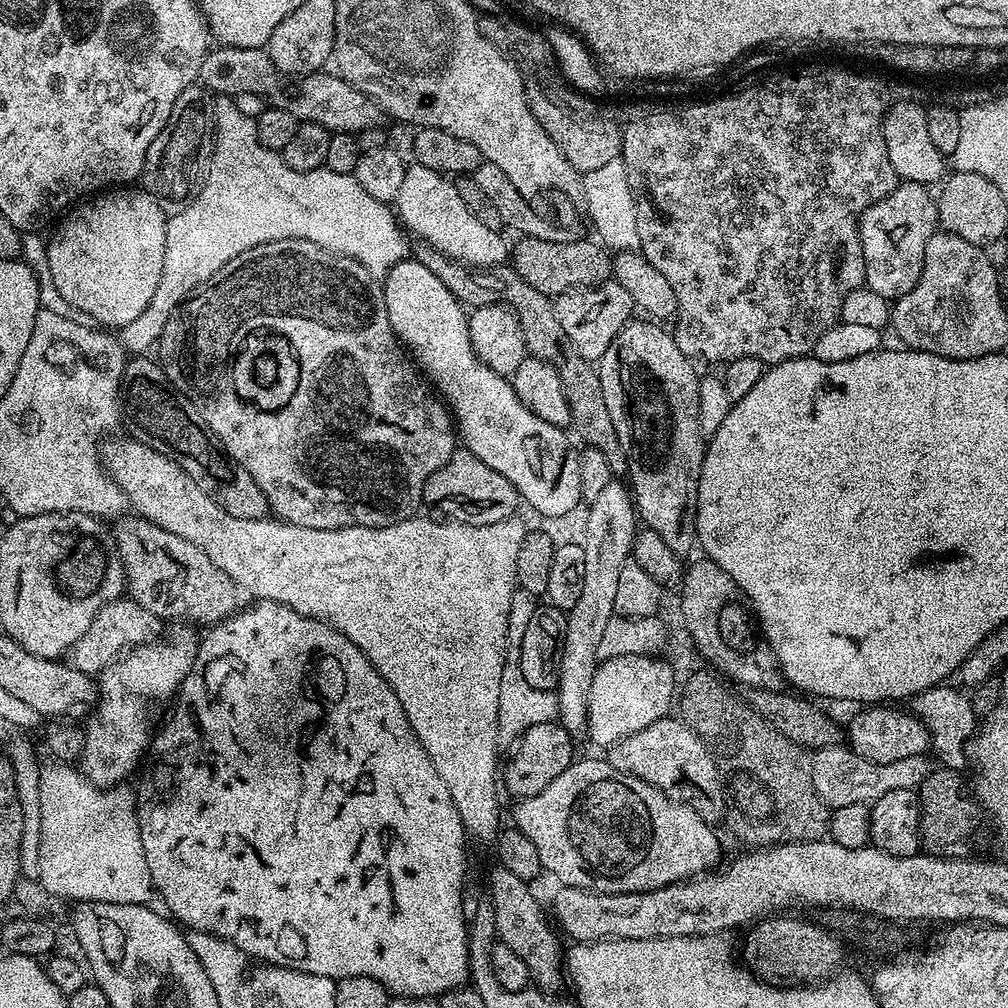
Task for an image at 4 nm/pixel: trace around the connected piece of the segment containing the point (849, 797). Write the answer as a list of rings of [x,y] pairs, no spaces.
[[[833,746],[815,749],[811,753],[811,757],[814,790],[820,801],[827,804],[832,810],[851,804],[871,805],[873,800],[882,798],[882,794],[890,794],[890,790],[919,789],[920,784],[927,778],[930,771],[927,755],[879,764],[862,758],[847,746]]]

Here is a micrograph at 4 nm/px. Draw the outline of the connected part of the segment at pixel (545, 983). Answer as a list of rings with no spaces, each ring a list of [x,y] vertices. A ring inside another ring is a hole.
[[[499,866],[488,876],[488,892],[492,895],[492,920],[496,923],[499,943],[510,946],[532,975],[531,983],[541,990],[556,990],[562,980],[562,948],[561,937],[555,936],[544,918],[544,912],[531,892],[529,881],[510,874],[510,870]]]

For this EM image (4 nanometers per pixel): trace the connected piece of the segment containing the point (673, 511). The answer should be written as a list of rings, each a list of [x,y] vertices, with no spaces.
[[[639,318],[629,320],[624,325],[624,329],[614,338],[614,342],[610,342],[610,346],[603,358],[598,361],[602,398],[606,398],[606,410],[610,410],[610,419],[613,420],[614,426],[618,430],[618,438],[626,441],[626,451],[629,459],[627,475],[629,477],[632,476],[632,480],[630,479],[630,491],[634,497],[634,505],[643,527],[654,530],[654,534],[658,534],[658,538],[662,538],[662,542],[666,542],[666,546],[670,546],[670,550],[674,550],[676,556],[684,558],[687,557],[687,552],[694,548],[694,545],[697,543],[696,499],[698,498],[698,482],[696,480],[699,478],[700,471],[702,470],[702,458],[704,457],[706,447],[706,437],[700,432],[699,428],[699,384],[701,377],[692,369],[692,364],[688,361],[690,359],[689,353],[682,347],[681,341],[679,344],[664,329],[667,327],[661,326],[648,318],[640,319],[644,320],[639,320]]]

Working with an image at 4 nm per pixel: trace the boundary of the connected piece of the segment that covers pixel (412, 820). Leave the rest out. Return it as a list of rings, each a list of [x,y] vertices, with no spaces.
[[[256,600],[256,601],[255,601],[255,602],[252,602],[252,605],[250,605],[250,606],[249,606],[249,608],[248,608],[248,605],[247,605],[247,606],[244,606],[244,607],[241,607],[241,609],[240,609],[240,611],[239,611],[239,612],[236,612],[236,613],[234,613],[234,615],[233,615],[233,616],[228,616],[228,617],[227,617],[227,618],[225,618],[225,620],[222,620],[222,621],[220,621],[220,623],[218,623],[218,624],[214,624],[214,625],[211,625],[211,627],[209,627],[209,628],[208,628],[208,629],[207,629],[207,632],[208,632],[208,637],[206,637],[206,638],[205,638],[205,640],[204,640],[204,637],[203,637],[203,639],[201,639],[201,640],[200,640],[200,641],[199,641],[199,644],[198,644],[198,647],[197,647],[197,650],[196,650],[196,661],[194,661],[194,663],[192,663],[192,669],[191,669],[191,670],[190,670],[190,674],[189,674],[189,675],[188,675],[188,677],[186,677],[186,678],[185,678],[185,679],[184,679],[184,681],[183,681],[183,682],[182,682],[182,686],[181,686],[181,687],[180,687],[180,691],[179,691],[179,693],[178,693],[178,695],[177,695],[177,696],[176,696],[176,697],[175,697],[175,700],[174,700],[174,705],[175,705],[175,704],[176,704],[176,709],[174,709],[174,710],[173,710],[173,712],[172,712],[172,717],[170,717],[170,718],[169,718],[169,720],[168,720],[168,725],[166,725],[166,726],[165,726],[165,728],[164,728],[164,729],[162,729],[162,730],[161,730],[161,732],[160,732],[160,729],[159,729],[159,731],[157,731],[157,732],[156,732],[156,733],[155,733],[155,736],[154,736],[154,739],[153,739],[153,740],[152,740],[152,741],[151,741],[151,744],[150,744],[150,760],[151,760],[151,756],[152,756],[152,773],[150,773],[150,774],[149,774],[149,776],[148,776],[148,777],[146,777],[146,778],[145,778],[145,780],[144,780],[144,785],[142,785],[142,786],[141,786],[141,788],[138,788],[138,815],[139,815],[139,817],[140,817],[140,833],[141,833],[141,834],[142,834],[142,850],[146,850],[146,866],[150,866],[150,874],[151,874],[151,875],[152,875],[152,887],[153,887],[153,889],[155,889],[155,891],[156,891],[156,892],[157,892],[157,893],[158,893],[158,896],[161,896],[161,898],[162,898],[162,899],[164,899],[164,900],[165,900],[165,902],[166,902],[166,903],[168,903],[168,908],[169,908],[169,909],[168,909],[168,908],[167,908],[167,911],[168,911],[168,912],[169,912],[169,913],[171,913],[171,915],[172,915],[172,916],[173,916],[173,917],[175,917],[175,919],[176,919],[176,920],[177,920],[177,921],[180,921],[180,922],[181,922],[181,923],[182,923],[182,924],[183,924],[183,925],[186,925],[186,926],[187,926],[187,924],[189,924],[189,926],[190,926],[190,927],[189,927],[189,929],[192,929],[192,930],[195,930],[195,931],[197,931],[197,932],[214,932],[214,933],[216,933],[216,935],[218,935],[218,936],[221,936],[221,938],[223,938],[223,940],[228,940],[228,941],[229,941],[229,942],[230,942],[230,943],[231,943],[231,944],[233,944],[233,945],[234,945],[234,946],[238,946],[238,947],[239,947],[239,948],[241,948],[241,950],[242,950],[242,951],[244,951],[244,952],[245,952],[245,954],[247,954],[247,955],[248,955],[248,956],[251,956],[251,957],[253,957],[253,958],[255,958],[255,959],[256,959],[256,960],[257,960],[257,961],[260,961],[260,962],[263,962],[263,963],[266,963],[266,964],[275,964],[275,965],[276,965],[276,967],[278,967],[278,968],[289,968],[289,969],[290,969],[290,970],[298,970],[298,971],[299,971],[299,972],[305,972],[305,973],[306,973],[306,974],[318,974],[318,975],[319,975],[319,976],[329,976],[329,978],[330,978],[330,979],[332,979],[332,980],[334,980],[334,981],[337,981],[337,982],[339,982],[339,981],[341,981],[341,980],[345,980],[345,979],[346,979],[346,978],[354,978],[354,977],[355,977],[355,976],[361,976],[361,977],[362,977],[362,978],[374,978],[374,982],[382,982],[382,986],[383,986],[383,987],[384,987],[384,988],[387,988],[387,989],[388,989],[388,991],[389,991],[389,993],[391,993],[391,995],[392,995],[392,996],[393,996],[393,997],[396,997],[396,998],[439,998],[439,997],[441,997],[441,996],[443,996],[443,995],[444,995],[444,993],[445,993],[445,992],[452,992],[452,991],[453,991],[453,990],[455,990],[455,988],[462,988],[462,987],[465,987],[465,985],[467,985],[467,984],[468,984],[468,983],[469,983],[469,981],[468,981],[468,924],[467,924],[467,922],[466,922],[466,921],[464,921],[464,871],[466,871],[466,870],[467,870],[467,868],[468,868],[468,852],[467,852],[467,850],[466,850],[466,849],[464,849],[464,838],[466,838],[466,831],[465,831],[465,829],[464,829],[464,823],[463,823],[463,822],[462,822],[462,818],[461,818],[461,817],[460,817],[460,811],[459,811],[459,810],[458,810],[458,806],[454,806],[454,798],[450,798],[450,790],[446,790],[446,782],[442,782],[442,778],[438,778],[438,770],[434,770],[434,762],[430,762],[430,758],[429,758],[429,757],[428,757],[428,755],[427,755],[427,754],[426,754],[426,750],[425,750],[425,749],[424,749],[424,747],[423,747],[423,746],[422,746],[422,742],[418,742],[418,738],[417,738],[417,737],[416,737],[416,735],[415,735],[415,734],[414,734],[414,730],[413,730],[413,729],[412,729],[412,727],[411,727],[411,726],[410,726],[410,722],[409,722],[409,721],[408,721],[408,719],[407,719],[407,718],[406,718],[406,714],[405,714],[405,713],[404,713],[404,711],[403,711],[403,710],[402,710],[402,702],[398,702],[398,698],[397,698],[397,697],[396,697],[396,695],[395,695],[395,694],[394,694],[394,690],[393,690],[393,689],[392,689],[392,688],[391,688],[391,686],[389,686],[389,685],[388,685],[388,684],[387,684],[387,682],[386,682],[386,681],[384,681],[384,679],[383,679],[383,678],[382,678],[382,674],[378,674],[378,670],[377,670],[377,669],[376,669],[376,668],[375,668],[375,666],[373,666],[373,665],[372,665],[372,663],[370,663],[370,662],[369,662],[369,660],[368,660],[368,659],[367,659],[367,658],[366,658],[366,654],[362,654],[362,650],[358,650],[358,646],[357,646],[357,645],[356,645],[356,644],[355,644],[355,643],[354,643],[354,642],[350,642],[350,638],[346,638],[346,637],[345,637],[345,636],[344,636],[344,633],[343,633],[343,632],[339,632],[339,631],[338,631],[338,629],[337,629],[337,628],[332,628],[332,627],[330,627],[330,626],[329,626],[329,625],[328,625],[328,624],[326,624],[326,623],[324,623],[324,621],[323,621],[323,620],[316,620],[316,619],[314,619],[314,618],[313,618],[313,616],[303,616],[303,615],[302,615],[302,614],[298,614],[298,613],[297,613],[297,612],[296,612],[296,611],[294,611],[294,609],[292,609],[292,608],[291,608],[291,607],[290,607],[290,606],[286,606],[286,605],[285,605],[285,604],[279,604],[279,603],[278,603],[278,602],[274,602],[274,601],[273,601],[273,600]]]

